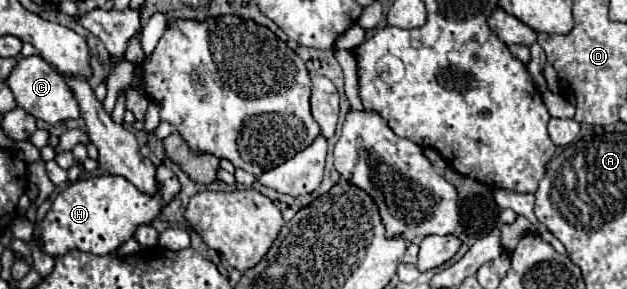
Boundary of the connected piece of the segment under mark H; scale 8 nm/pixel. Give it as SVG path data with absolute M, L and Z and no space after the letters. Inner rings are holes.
M157 167L157 177L163 187L157 195L139 193L127 179L117 175L101 175L95 179L71 183L53 199L49 213L37 229L43 239L43 249L47 249L47 253L51 253L53 257L75 247L95 255L113 253L133 237L139 225L150 224L158 218L163 205L179 193L181 185L171 167Z

